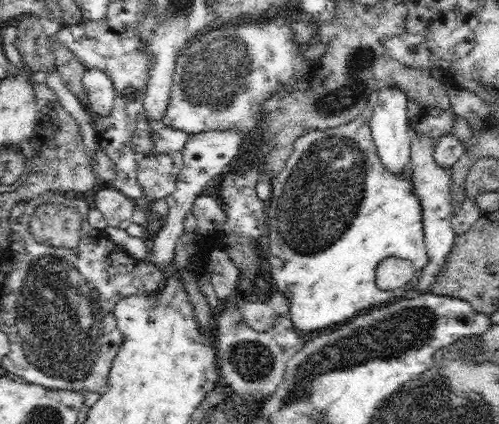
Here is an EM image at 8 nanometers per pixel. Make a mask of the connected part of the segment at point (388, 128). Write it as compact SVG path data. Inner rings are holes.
M382 88L369 120L371 135L382 160L381 163L394 175L406 173L411 160L411 137L409 135L411 127L408 125L408 116L406 115L408 101L406 93L398 88Z

